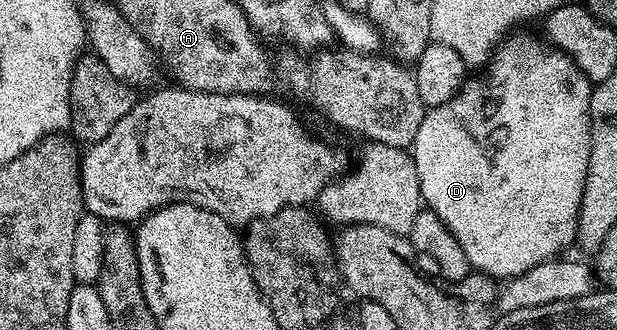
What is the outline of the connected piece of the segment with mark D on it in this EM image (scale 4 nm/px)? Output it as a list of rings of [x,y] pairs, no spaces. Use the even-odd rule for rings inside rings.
[[[513,31],[502,40],[493,50],[483,71],[478,77],[470,76],[461,84],[460,91],[447,103],[432,106],[426,112],[423,123],[419,123],[419,132],[415,135],[411,152],[413,162],[419,175],[422,202],[428,212],[434,213],[437,220],[444,225],[445,230],[452,235],[463,247],[463,255],[474,270],[480,271],[486,277],[494,279],[508,279],[523,275],[523,271],[531,271],[544,261],[554,260],[565,248],[571,246],[577,239],[577,220],[579,207],[583,199],[583,187],[587,179],[587,163],[591,155],[591,135],[589,134],[589,108],[594,86],[587,79],[587,75],[561,49],[555,49],[540,36],[532,37],[529,33]]]

